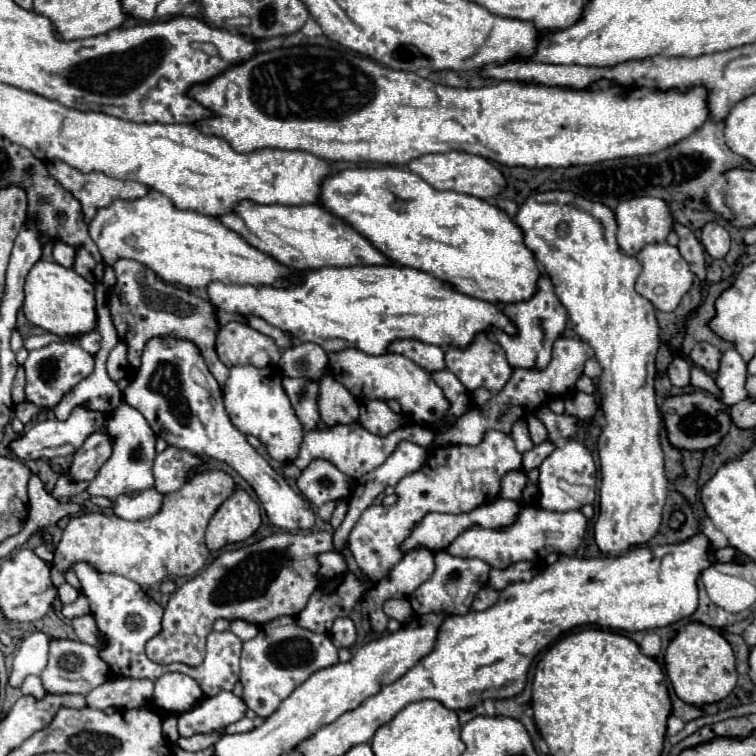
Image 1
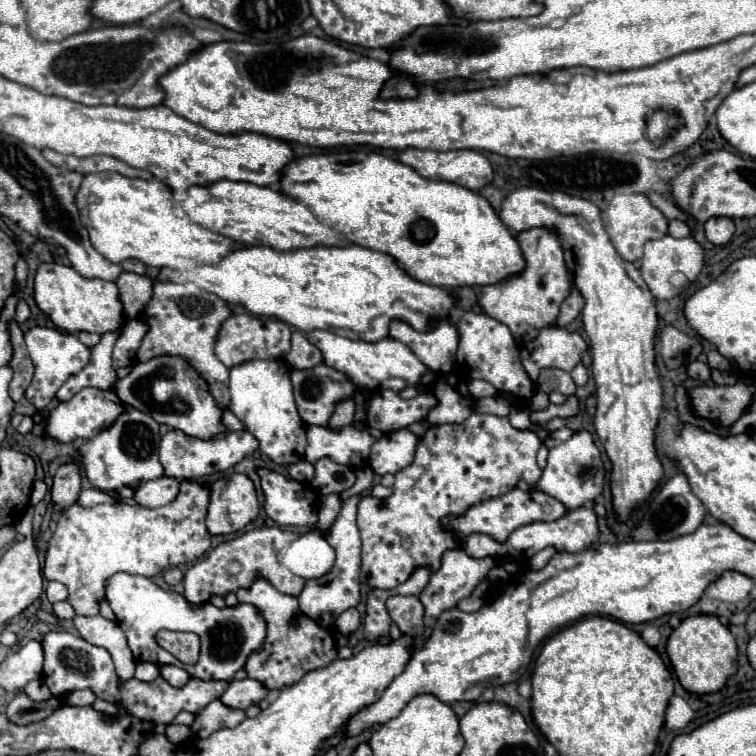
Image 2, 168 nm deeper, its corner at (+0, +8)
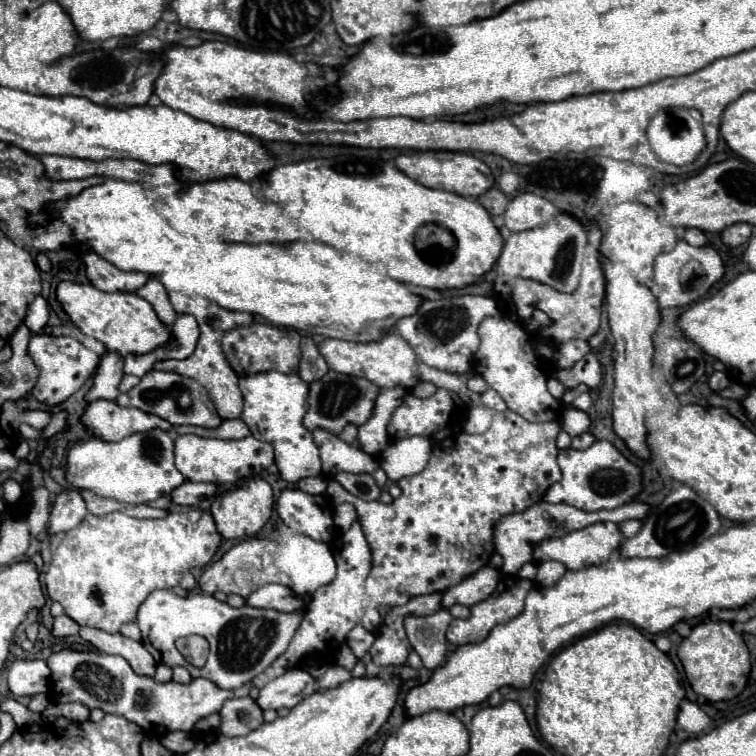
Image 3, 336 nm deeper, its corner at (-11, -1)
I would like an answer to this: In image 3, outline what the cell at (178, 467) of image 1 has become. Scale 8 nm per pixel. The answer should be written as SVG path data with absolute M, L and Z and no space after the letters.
M180 435L176 439L176 467L188 481L210 481L210 483L236 483L244 477L254 477L262 469L274 463L272 445L254 437L244 439L204 439L198 435Z

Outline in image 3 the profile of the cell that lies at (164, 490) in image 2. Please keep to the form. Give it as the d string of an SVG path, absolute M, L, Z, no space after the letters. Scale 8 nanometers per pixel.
M184 481L178 489L172 491L172 501L178 505L198 505L202 499L212 497L216 493L218 485L216 483L192 483Z

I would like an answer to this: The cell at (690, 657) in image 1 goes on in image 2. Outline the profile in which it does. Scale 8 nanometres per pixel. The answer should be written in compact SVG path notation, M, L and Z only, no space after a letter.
M699 614L685 618L679 628L675 628L667 640L667 656L681 682L681 686L691 694L719 692L727 678L737 672L737 644L727 626L719 622L717 616Z

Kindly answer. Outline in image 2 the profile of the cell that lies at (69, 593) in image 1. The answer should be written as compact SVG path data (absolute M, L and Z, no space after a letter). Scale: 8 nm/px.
M49 582L47 584L49 602L59 602L59 600L65 600L67 596L69 596L69 592L67 592L65 584L61 584L61 582Z

